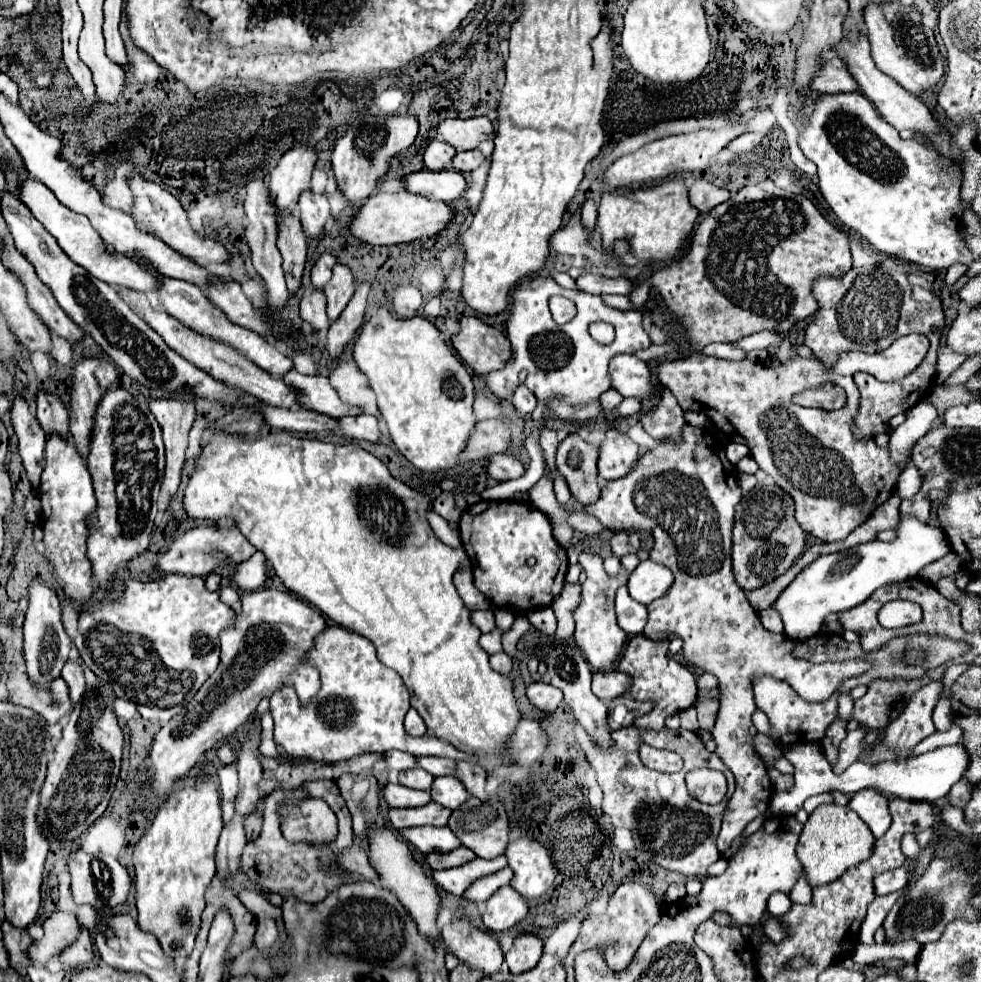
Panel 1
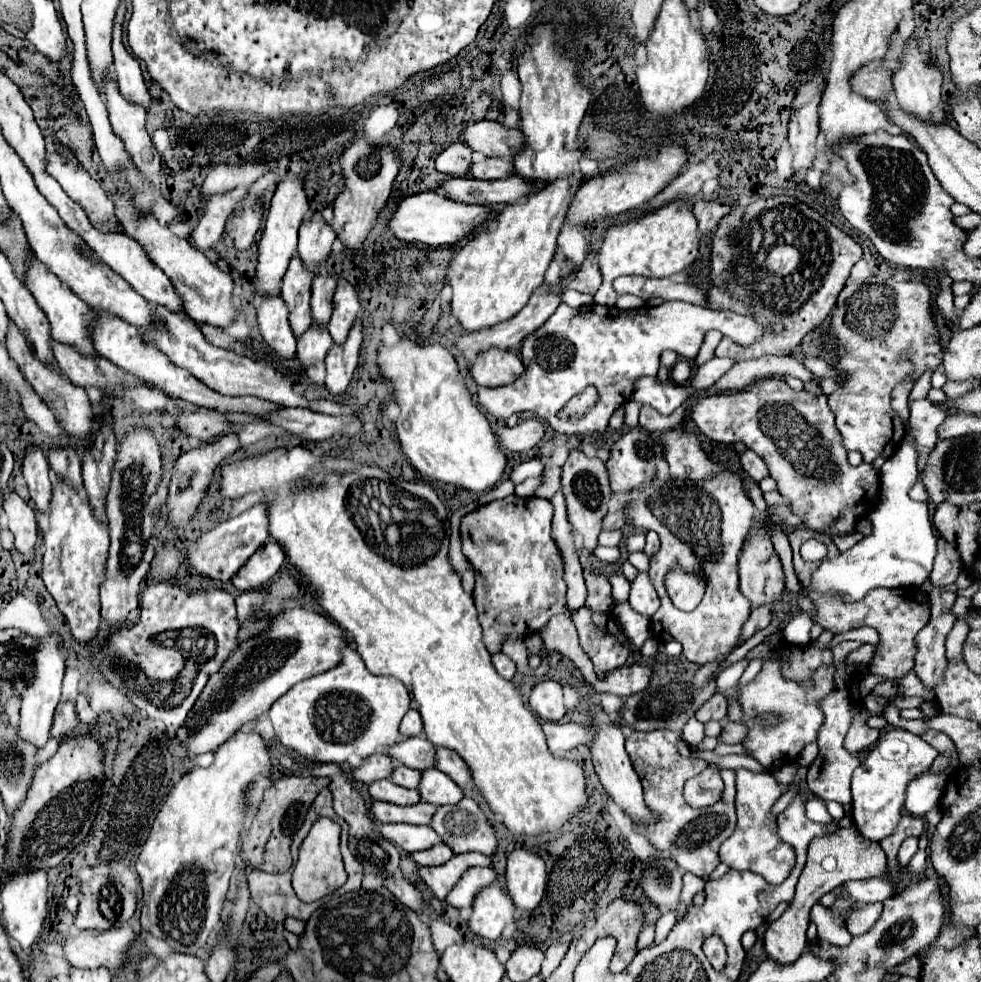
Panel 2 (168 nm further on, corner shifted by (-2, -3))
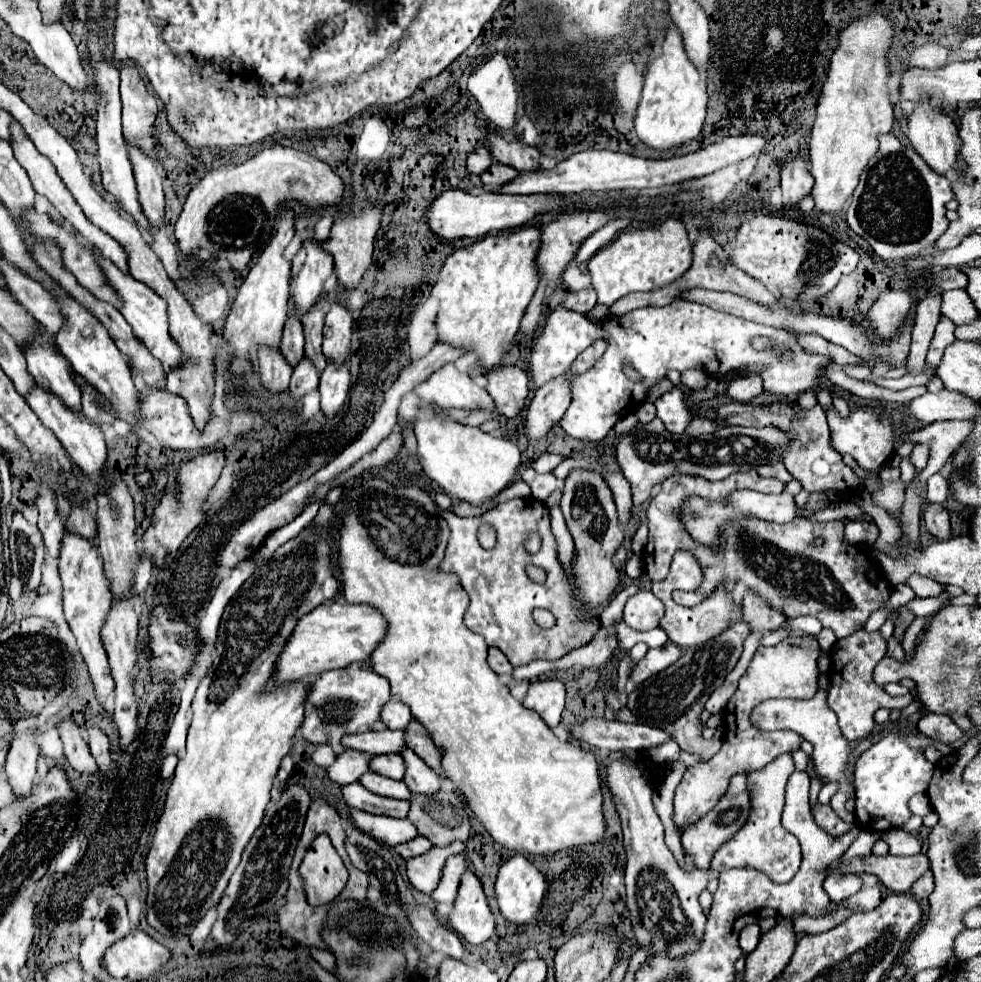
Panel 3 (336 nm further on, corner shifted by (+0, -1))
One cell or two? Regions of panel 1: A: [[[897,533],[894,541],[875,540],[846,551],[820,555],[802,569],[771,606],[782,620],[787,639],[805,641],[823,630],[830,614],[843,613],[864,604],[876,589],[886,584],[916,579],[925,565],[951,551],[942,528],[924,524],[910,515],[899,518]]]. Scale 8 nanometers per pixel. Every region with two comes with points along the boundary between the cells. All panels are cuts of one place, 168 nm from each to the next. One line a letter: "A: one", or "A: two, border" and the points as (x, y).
A: one

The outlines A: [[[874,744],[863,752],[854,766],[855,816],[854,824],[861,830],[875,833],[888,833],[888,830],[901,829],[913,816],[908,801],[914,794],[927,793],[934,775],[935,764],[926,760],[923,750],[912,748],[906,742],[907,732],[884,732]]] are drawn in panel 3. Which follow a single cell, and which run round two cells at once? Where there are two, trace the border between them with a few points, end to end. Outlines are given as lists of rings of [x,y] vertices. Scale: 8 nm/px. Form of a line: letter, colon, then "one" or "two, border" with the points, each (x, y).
A: one

